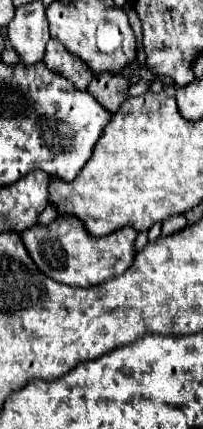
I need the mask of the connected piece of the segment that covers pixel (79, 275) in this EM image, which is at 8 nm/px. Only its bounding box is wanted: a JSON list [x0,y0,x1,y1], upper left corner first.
[21,215,137,287]

